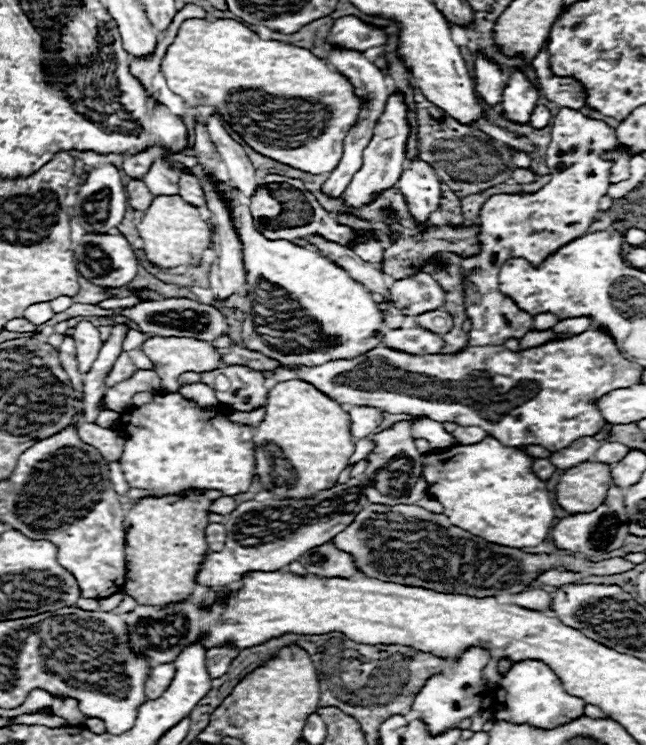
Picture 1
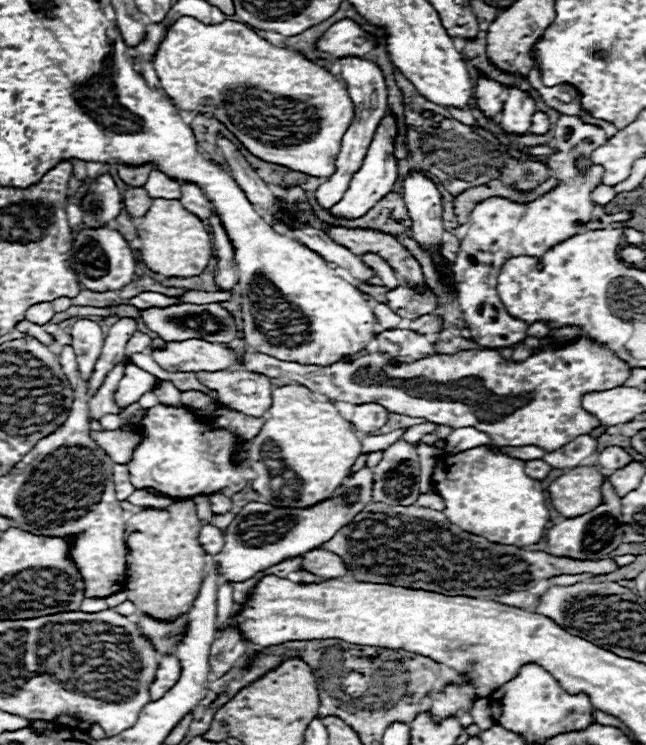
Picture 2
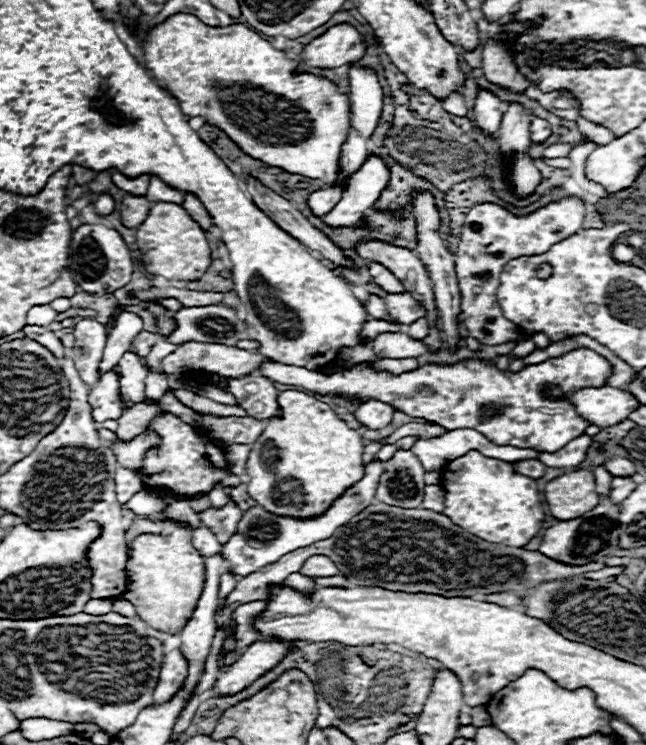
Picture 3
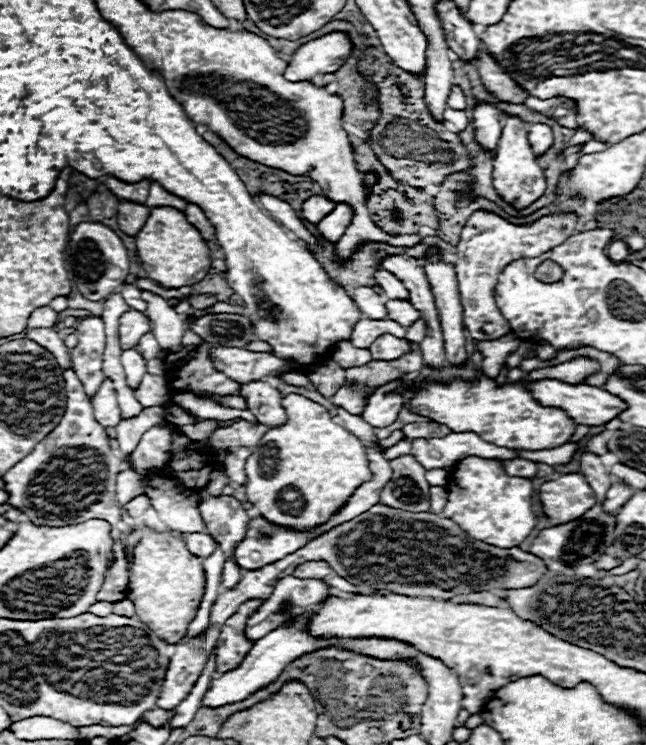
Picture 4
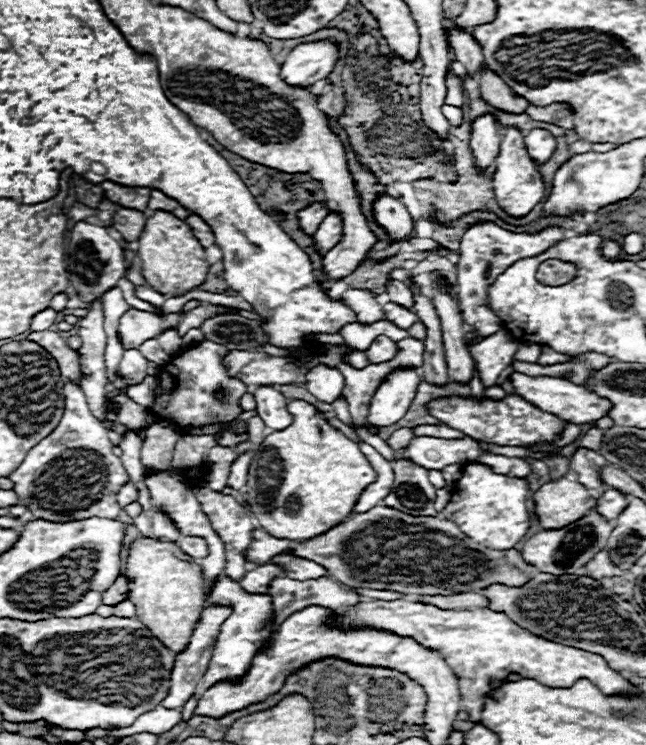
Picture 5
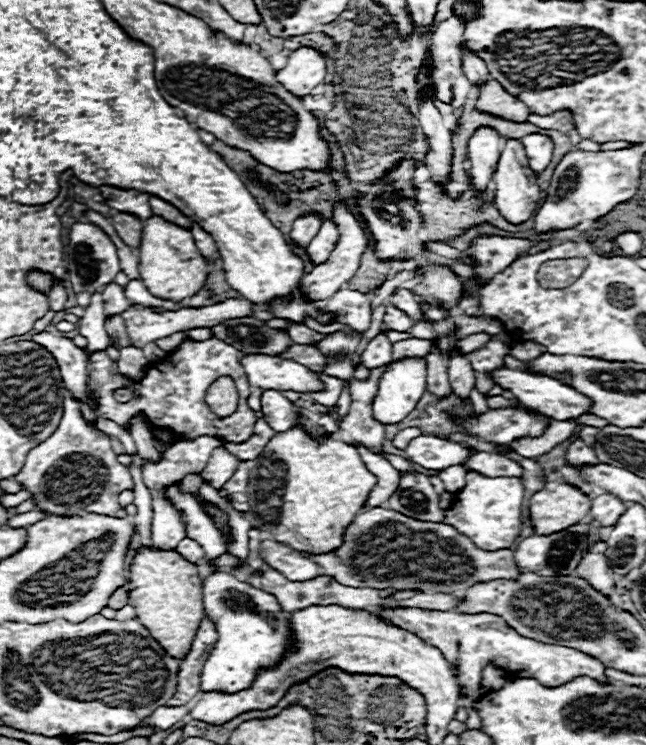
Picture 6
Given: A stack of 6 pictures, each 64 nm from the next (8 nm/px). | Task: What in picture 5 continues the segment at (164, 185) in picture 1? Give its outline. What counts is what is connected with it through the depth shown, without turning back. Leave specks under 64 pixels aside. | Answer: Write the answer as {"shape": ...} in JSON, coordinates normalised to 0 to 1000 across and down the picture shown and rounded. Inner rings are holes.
{"shape":[[[235,255],[232,271],[229,271],[229,282],[254,282],[254,285],[266,285],[266,287],[276,290],[279,295],[288,295],[288,290],[291,290],[291,285],[288,285],[272,268],[254,263],[254,260],[245,258],[245,255]]]}

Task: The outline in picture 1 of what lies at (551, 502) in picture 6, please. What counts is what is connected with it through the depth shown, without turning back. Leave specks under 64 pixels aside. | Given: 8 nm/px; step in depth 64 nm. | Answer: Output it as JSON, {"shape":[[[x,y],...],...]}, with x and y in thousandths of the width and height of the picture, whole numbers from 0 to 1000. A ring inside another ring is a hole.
{"shape":[[[904,620],[870,636],[858,658],[861,677],[879,690],[916,687],[935,674],[941,652],[947,652],[944,626]]]}

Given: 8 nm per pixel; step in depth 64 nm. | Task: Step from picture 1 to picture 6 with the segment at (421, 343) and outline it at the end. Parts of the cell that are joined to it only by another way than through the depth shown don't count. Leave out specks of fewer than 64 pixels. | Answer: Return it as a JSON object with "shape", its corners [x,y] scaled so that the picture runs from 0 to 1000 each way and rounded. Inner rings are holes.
{"shape":[[[585,448],[560,472],[560,489],[573,497],[601,486],[607,486],[607,459],[594,448]]]}

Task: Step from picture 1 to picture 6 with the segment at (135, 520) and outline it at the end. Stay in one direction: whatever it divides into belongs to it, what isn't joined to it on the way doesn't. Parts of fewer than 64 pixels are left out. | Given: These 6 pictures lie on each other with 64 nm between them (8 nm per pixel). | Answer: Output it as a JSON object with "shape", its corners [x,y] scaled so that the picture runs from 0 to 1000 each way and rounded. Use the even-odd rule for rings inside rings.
{"shape":[[[220,736],[201,760],[198,789],[201,811],[211,819],[211,832],[229,843],[232,854],[238,854],[251,870],[257,870],[260,881],[282,886],[282,881],[294,872],[300,848],[307,848],[316,830],[313,776],[307,773],[307,762],[269,738]]]}

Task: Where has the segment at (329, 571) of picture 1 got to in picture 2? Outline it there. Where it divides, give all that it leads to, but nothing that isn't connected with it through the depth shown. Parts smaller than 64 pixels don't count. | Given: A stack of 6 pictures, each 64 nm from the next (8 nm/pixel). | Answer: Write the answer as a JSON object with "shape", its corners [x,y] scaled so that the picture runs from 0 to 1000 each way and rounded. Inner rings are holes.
{"shape":[[[502,738],[477,741],[471,746],[467,765],[480,768],[480,770],[489,770],[489,773],[498,773],[498,776],[523,776],[523,773],[539,770],[539,765],[533,762],[529,752],[520,744],[502,741]]]}

